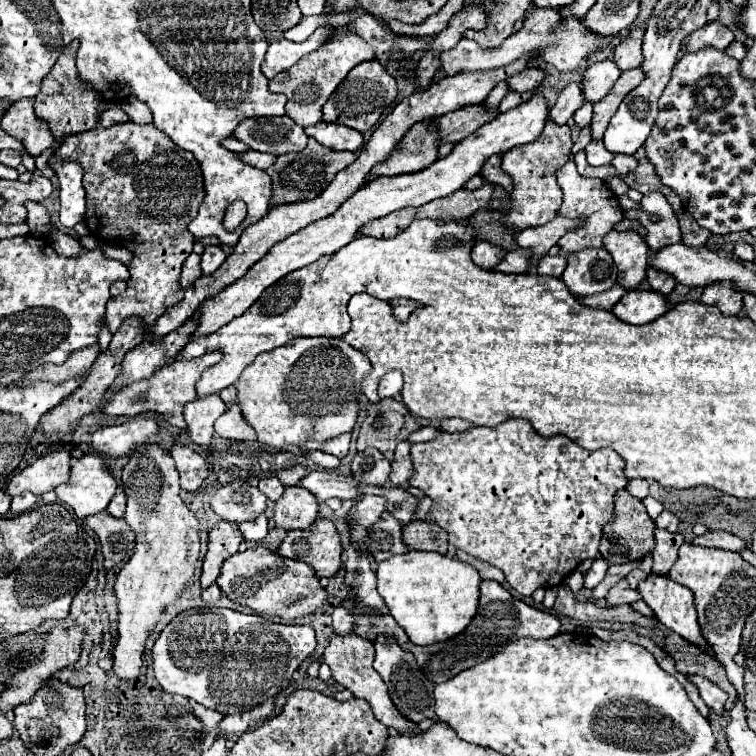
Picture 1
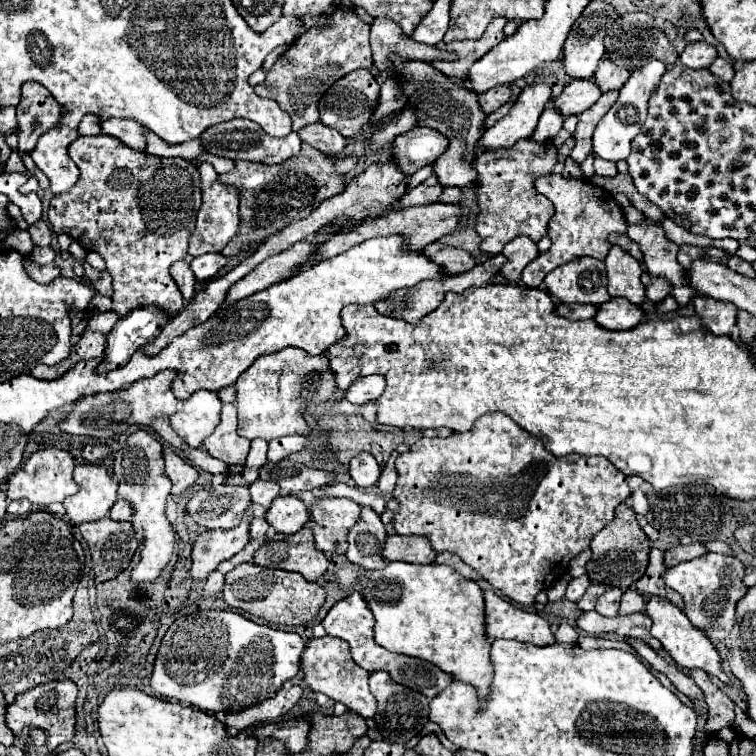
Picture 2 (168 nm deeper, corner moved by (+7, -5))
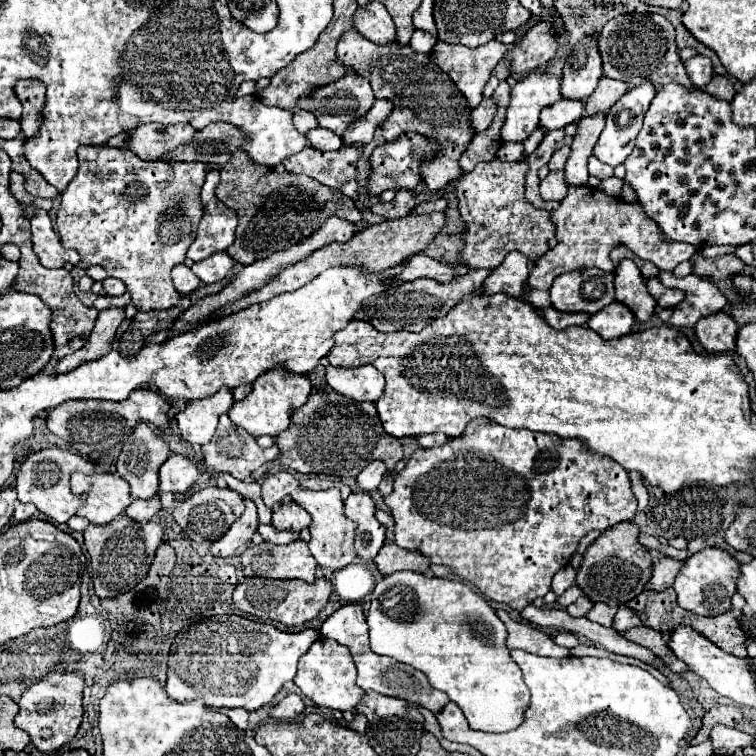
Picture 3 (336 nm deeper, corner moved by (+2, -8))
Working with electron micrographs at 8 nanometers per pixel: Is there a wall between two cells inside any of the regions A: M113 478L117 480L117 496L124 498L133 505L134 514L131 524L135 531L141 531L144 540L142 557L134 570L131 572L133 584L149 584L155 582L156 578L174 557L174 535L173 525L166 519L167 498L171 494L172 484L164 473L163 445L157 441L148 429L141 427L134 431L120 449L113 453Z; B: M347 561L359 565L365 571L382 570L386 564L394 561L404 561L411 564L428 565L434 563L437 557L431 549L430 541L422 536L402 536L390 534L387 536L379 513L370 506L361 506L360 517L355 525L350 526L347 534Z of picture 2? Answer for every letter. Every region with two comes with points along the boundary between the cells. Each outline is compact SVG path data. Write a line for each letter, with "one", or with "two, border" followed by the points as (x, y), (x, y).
A: one
B: two, border (387, 536), (381, 548), (381, 556), (388, 562)

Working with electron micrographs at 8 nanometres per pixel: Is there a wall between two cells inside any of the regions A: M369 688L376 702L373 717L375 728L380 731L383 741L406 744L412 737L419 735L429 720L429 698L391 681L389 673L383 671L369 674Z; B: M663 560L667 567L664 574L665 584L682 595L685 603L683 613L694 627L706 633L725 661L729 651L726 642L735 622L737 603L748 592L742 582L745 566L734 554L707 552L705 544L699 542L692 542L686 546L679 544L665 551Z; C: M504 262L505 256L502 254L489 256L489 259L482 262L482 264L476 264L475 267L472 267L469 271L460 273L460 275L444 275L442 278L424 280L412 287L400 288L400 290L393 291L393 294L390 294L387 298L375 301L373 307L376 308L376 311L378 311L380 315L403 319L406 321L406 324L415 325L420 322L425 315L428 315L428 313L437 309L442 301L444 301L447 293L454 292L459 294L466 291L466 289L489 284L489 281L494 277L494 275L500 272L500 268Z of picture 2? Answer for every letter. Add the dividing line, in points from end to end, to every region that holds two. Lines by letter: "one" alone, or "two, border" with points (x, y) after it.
A: one
B: two, border (706, 552), (686, 560), (667, 568)
C: one

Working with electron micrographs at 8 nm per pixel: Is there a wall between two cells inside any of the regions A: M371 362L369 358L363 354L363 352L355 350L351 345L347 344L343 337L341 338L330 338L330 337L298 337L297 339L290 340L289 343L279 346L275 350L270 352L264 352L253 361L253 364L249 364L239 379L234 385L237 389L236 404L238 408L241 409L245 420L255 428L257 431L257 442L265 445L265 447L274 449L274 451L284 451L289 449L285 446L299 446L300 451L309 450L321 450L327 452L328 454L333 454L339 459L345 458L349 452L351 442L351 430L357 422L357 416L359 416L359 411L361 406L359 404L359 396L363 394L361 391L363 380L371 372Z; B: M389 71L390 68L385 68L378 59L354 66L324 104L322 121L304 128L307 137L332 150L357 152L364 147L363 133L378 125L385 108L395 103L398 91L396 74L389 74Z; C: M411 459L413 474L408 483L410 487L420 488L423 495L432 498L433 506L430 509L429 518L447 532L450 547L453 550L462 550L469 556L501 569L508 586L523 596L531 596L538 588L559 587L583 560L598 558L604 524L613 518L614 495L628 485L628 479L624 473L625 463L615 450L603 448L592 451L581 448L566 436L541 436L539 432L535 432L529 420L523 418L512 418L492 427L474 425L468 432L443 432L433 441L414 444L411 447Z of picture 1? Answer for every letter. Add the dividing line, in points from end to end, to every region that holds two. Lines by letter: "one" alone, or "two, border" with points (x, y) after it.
A: two, border (349, 433), (340, 433), (322, 443), (307, 442), (303, 446), (304, 449)
B: two, border (322, 121), (348, 125), (362, 133)
C: one

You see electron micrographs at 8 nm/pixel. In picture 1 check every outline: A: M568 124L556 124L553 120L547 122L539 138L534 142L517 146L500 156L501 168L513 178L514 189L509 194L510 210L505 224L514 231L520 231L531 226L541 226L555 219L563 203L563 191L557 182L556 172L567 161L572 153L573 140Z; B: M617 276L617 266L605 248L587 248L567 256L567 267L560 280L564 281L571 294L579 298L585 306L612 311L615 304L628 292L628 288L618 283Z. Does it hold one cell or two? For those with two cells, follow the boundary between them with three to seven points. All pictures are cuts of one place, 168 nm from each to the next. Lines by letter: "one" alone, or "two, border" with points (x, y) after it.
A: one
B: two, border (617, 283), (607, 290), (579, 298)

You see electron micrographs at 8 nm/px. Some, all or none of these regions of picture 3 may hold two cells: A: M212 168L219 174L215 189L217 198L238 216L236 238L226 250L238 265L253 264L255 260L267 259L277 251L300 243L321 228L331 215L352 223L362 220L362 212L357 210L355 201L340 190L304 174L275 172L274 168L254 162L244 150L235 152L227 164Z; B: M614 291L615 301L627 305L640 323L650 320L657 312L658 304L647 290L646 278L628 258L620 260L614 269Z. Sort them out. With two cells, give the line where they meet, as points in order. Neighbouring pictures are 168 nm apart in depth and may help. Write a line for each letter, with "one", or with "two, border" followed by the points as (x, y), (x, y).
A: one
B: one

